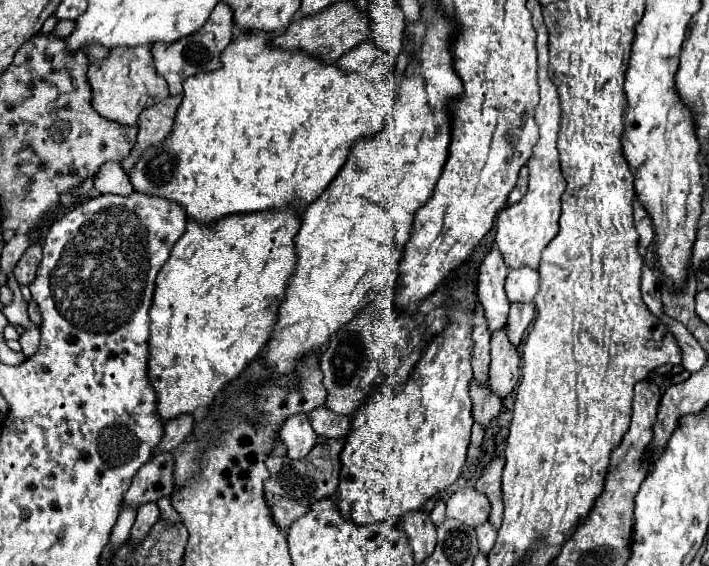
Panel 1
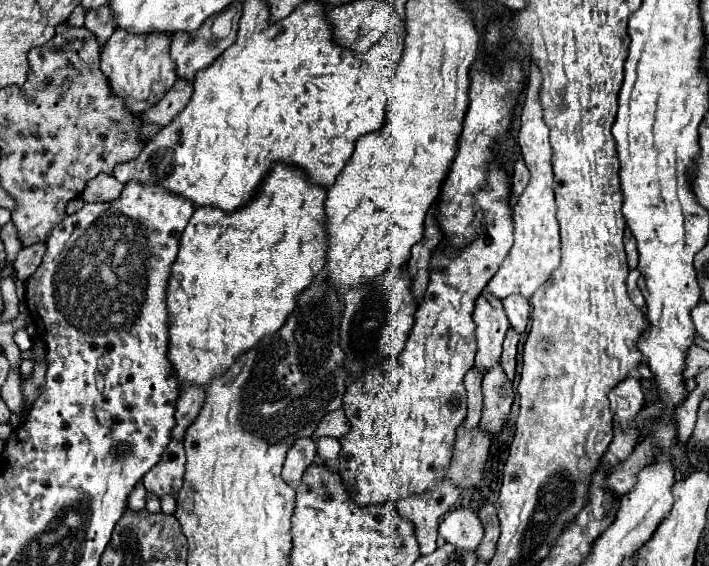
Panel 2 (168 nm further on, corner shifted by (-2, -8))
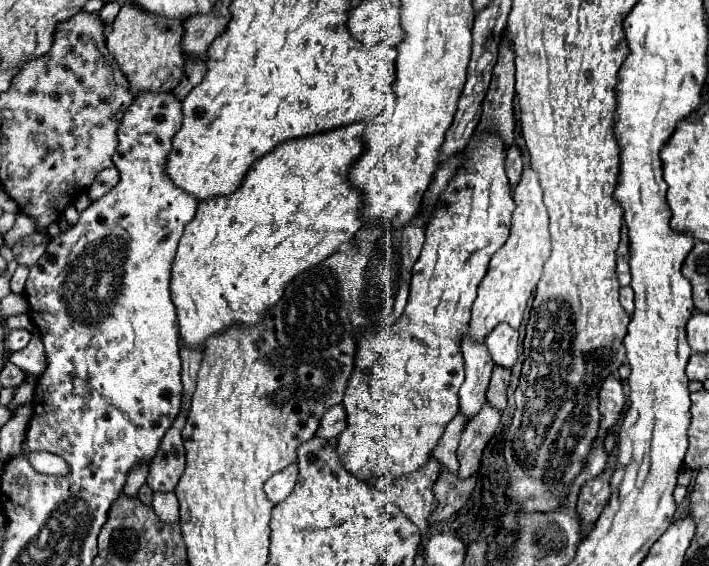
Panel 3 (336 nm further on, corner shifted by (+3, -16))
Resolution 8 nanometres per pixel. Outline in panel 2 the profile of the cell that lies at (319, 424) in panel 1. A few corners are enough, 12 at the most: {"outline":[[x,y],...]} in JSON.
{"outline":[[343,410],[329,412],[313,436],[343,438],[349,424]]}

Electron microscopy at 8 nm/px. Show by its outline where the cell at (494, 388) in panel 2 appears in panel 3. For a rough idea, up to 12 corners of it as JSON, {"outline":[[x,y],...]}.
{"outline":[[488,404],[466,424],[456,450],[458,478],[478,472],[500,412]]}

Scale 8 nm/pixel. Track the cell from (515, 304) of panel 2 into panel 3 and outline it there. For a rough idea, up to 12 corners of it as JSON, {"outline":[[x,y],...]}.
{"outline":[[498,324],[486,338],[492,362],[508,370],[516,364],[518,332]]}

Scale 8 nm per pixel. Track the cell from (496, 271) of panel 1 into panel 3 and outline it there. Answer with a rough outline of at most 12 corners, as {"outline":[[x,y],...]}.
{"outline":[[462,340],[466,380],[458,414],[470,420],[486,402],[494,364],[486,346]]}

